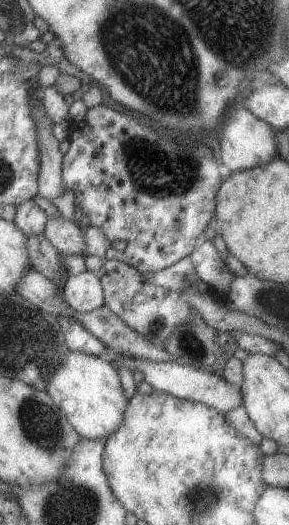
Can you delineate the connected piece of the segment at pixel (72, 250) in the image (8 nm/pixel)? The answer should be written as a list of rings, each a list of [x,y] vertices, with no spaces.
[[[63,216],[47,218],[42,235],[56,249],[57,254],[78,254],[86,250],[84,235],[78,225]]]

